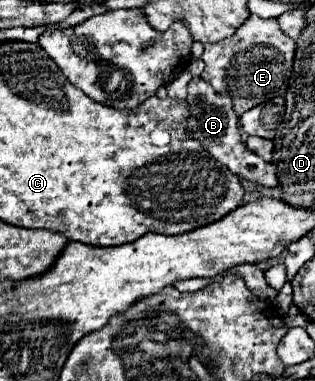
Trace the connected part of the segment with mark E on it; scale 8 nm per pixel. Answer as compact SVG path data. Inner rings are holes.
M249 16L227 40L205 44L201 56L205 70L201 78L207 80L219 94L231 96L233 110L241 116L249 108L285 94L293 68L293 54L295 42L279 28L275 18L263 20L259 16Z

